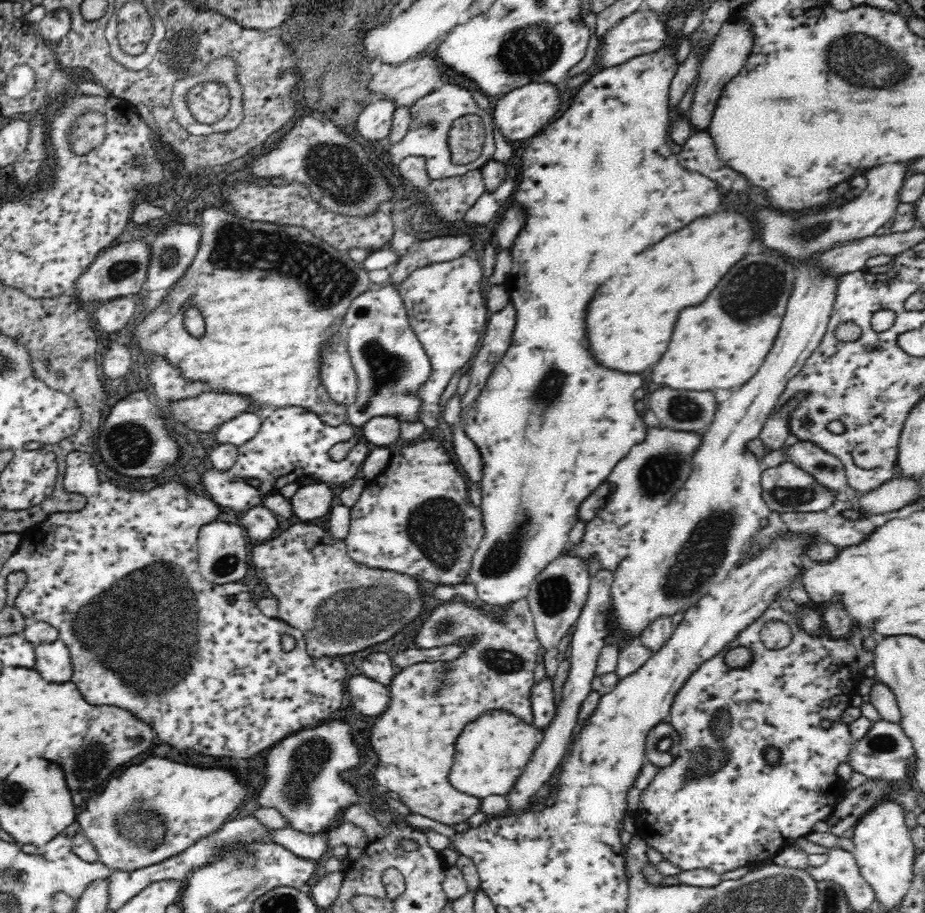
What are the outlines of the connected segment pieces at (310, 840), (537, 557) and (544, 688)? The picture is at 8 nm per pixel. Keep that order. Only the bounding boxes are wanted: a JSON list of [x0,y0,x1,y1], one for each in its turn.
[[274,826,328,860],[461,44,700,608],[530,675,557,730]]

